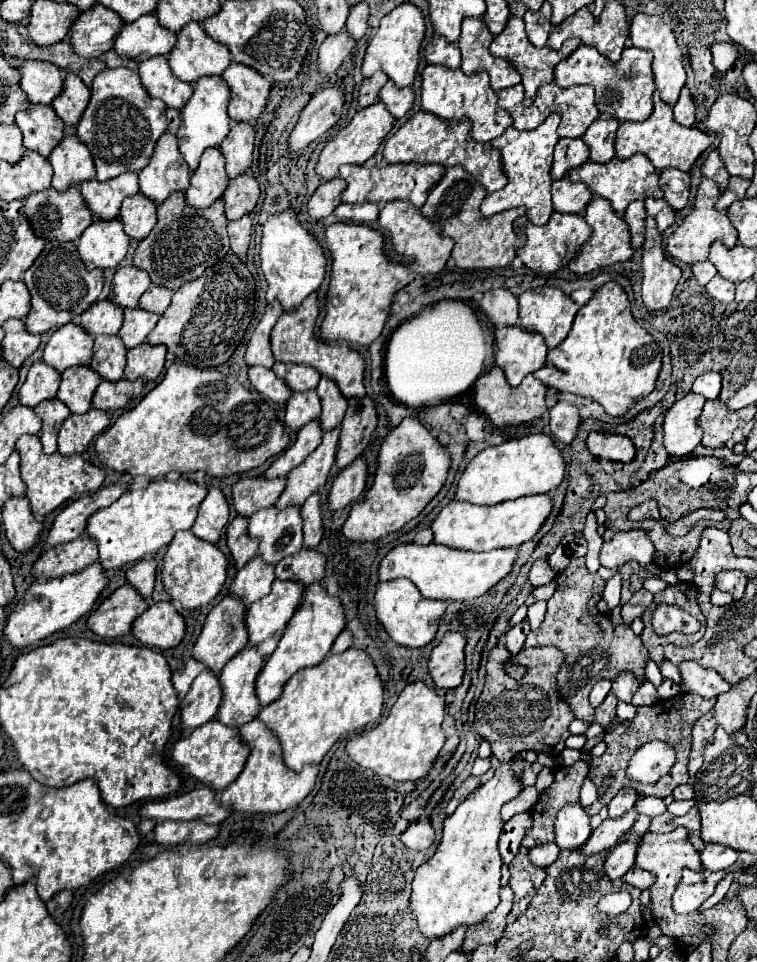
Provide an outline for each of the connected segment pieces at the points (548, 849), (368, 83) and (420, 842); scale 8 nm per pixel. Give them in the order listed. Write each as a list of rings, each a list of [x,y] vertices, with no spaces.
[[[547,843],[547,845],[539,845],[535,849],[529,851],[529,861],[533,865],[539,865],[539,867],[549,867],[559,855],[559,847],[555,843]]]
[[[377,71],[377,73],[375,73],[373,77],[369,77],[369,79],[363,79],[361,89],[359,89],[359,95],[357,95],[357,103],[359,103],[359,107],[365,107],[365,109],[359,109],[359,111],[355,113],[355,117],[353,117],[343,129],[339,129],[337,135],[323,147],[323,151],[321,151],[321,155],[319,155],[319,161],[317,161],[317,165],[315,165],[315,173],[317,173],[319,179],[329,181],[329,179],[333,179],[333,177],[337,175],[337,171],[339,171],[341,165],[345,165],[345,163],[363,165],[369,157],[375,155],[375,151],[379,149],[383,137],[391,131],[391,125],[393,125],[393,121],[395,121],[395,119],[389,115],[387,107],[385,107],[381,101],[377,101],[377,93],[379,93],[379,89],[387,83],[387,79],[389,79],[389,77],[387,77],[385,73],[381,73],[381,71]]]
[[[417,819],[413,821],[405,833],[401,835],[401,841],[409,847],[409,849],[415,849],[415,851],[423,851],[427,849],[433,841],[435,841],[435,831],[431,827],[429,821],[425,819]]]

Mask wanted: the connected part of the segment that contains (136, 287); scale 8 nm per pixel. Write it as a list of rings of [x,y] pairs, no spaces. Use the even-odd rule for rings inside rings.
[[[135,265],[121,267],[115,273],[109,299],[121,307],[137,307],[139,297],[149,289],[149,285],[151,285],[151,279],[147,277],[147,273],[143,273],[141,269],[135,269]]]

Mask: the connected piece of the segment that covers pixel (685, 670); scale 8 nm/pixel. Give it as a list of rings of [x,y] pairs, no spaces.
[[[681,661],[679,675],[685,693],[695,693],[705,699],[717,697],[731,689],[731,685],[721,675],[717,675],[713,669],[701,669],[695,661]]]

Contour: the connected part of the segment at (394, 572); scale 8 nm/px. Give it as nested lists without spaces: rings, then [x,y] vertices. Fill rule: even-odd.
[[[397,545],[393,547],[379,563],[379,581],[393,581],[405,577],[415,583],[425,599],[443,599],[443,601],[459,601],[459,599],[475,599],[487,593],[497,581],[501,581],[509,571],[513,561],[517,559],[517,549],[493,549],[485,553],[475,551],[455,551],[443,545]]]

